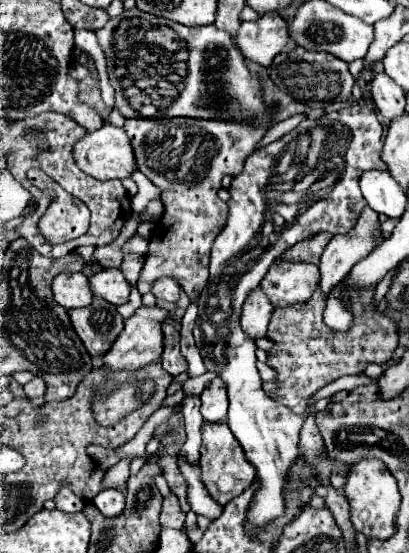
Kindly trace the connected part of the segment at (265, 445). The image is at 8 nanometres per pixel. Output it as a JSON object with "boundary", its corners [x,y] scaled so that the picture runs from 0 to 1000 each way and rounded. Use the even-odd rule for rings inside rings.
{"boundary":[[[895,179],[890,193],[861,190],[851,201],[856,208],[846,208],[846,197],[831,197],[817,201],[812,212],[802,204],[773,219],[743,215],[719,237],[621,273],[601,288],[597,309],[572,320],[557,342],[562,392],[548,418],[523,436],[513,505],[484,544],[484,577],[474,591],[479,627],[499,649],[504,667],[533,671],[557,696],[557,772],[587,797],[606,834],[626,844],[631,866],[641,870],[641,881],[626,888],[606,920],[601,953],[616,967],[655,942],[694,928],[694,863],[729,826],[733,776],[748,754],[773,743],[768,727],[826,707],[856,707],[907,691],[890,675],[831,682],[770,711],[748,743],[724,750],[645,711],[641,685],[626,667],[621,613],[606,613],[587,595],[592,548],[606,530],[645,505],[645,494],[655,494],[665,472],[714,443],[748,436],[782,418],[846,425],[870,407],[895,371],[875,338],[880,313],[944,302],[944,295],[929,288],[936,231],[924,222],[905,179]],[[699,345],[719,345],[714,356],[724,360],[724,369],[697,369]],[[680,387],[699,400],[689,418],[680,410]]]}

